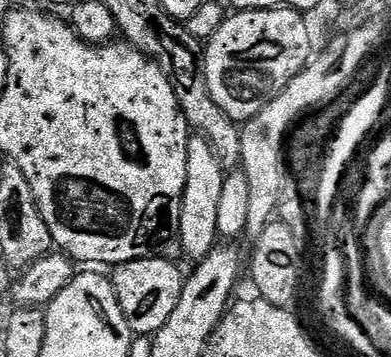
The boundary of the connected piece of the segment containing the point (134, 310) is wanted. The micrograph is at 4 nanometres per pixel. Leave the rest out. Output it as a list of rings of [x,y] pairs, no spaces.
[[[167,257],[138,259],[128,263],[120,263],[112,270],[115,272],[110,272],[109,278],[115,290],[115,296],[121,305],[121,313],[129,325],[132,336],[150,335],[153,337],[159,332],[161,325],[165,325],[165,321],[169,321],[170,315],[173,314],[173,309],[177,309],[177,301],[181,301],[185,275],[184,272],[179,272],[177,264],[170,263],[169,260],[170,258]]]

